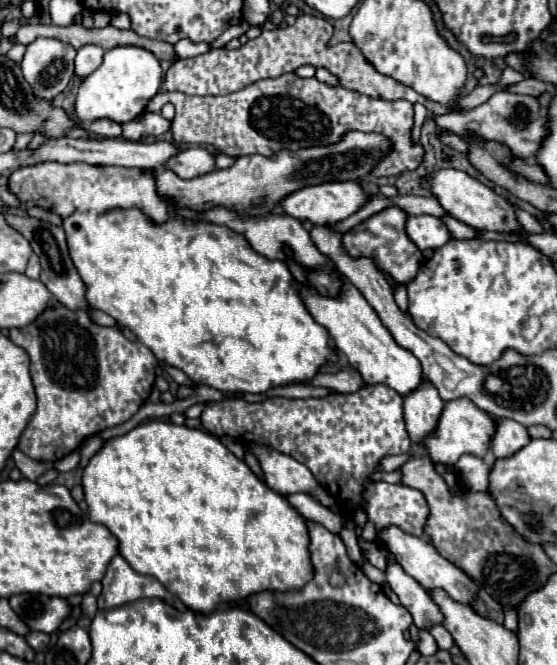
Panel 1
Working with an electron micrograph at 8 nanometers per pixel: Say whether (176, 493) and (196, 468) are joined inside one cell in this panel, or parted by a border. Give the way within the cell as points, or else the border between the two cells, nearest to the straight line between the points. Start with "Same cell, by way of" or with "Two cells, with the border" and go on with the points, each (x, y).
Same cell, by way of (182, 477)

